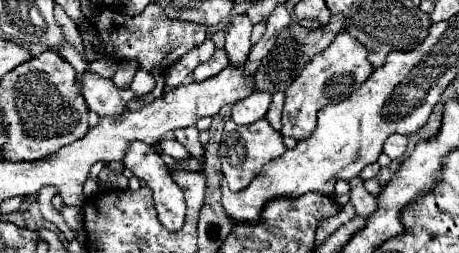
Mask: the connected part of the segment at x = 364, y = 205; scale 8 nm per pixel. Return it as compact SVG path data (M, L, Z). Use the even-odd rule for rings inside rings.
M361 177L351 179L353 191L351 191L351 201L349 203L355 207L355 217L367 217L367 215L371 215L377 209L375 197L367 189L363 189L361 183L363 183Z

